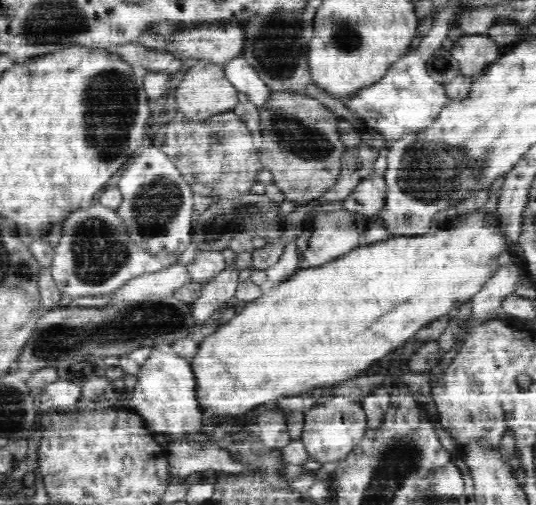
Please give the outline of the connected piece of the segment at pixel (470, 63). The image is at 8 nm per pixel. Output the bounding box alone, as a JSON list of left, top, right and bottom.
[450,35,499,78]

